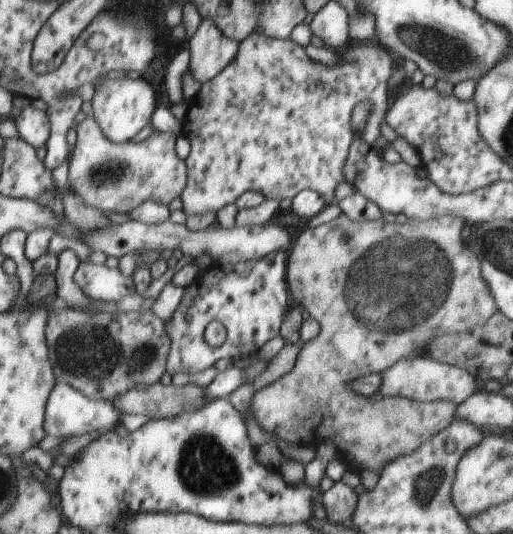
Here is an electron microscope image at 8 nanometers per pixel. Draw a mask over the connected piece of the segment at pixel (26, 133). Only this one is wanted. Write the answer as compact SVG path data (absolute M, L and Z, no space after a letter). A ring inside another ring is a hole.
M29 105L23 109L16 122L21 138L37 149L47 147L47 143L51 139L53 123L51 123L51 117L43 109L37 109L37 107Z

